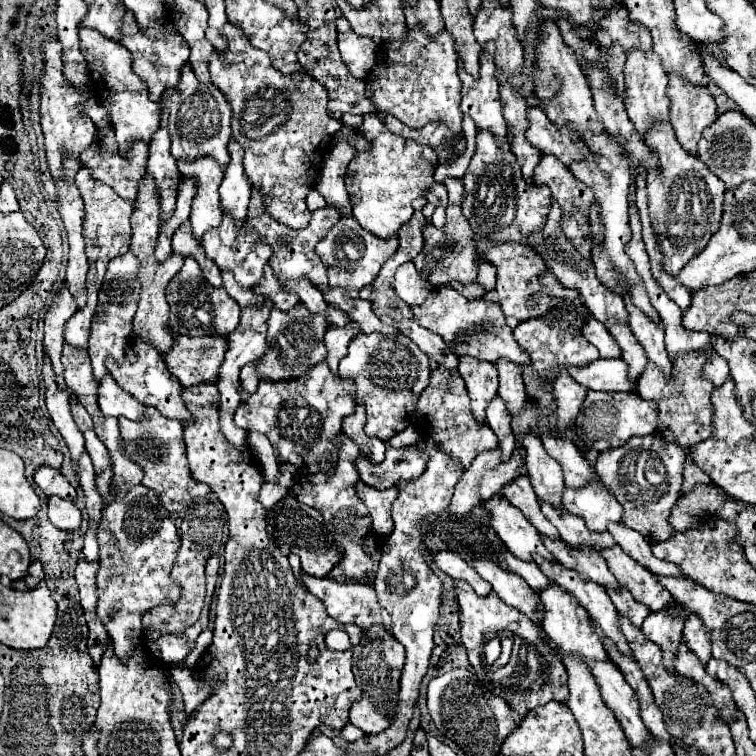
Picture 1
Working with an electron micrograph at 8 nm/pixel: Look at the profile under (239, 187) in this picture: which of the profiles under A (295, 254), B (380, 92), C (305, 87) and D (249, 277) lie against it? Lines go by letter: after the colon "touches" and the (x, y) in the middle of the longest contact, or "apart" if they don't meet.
A: touches (248, 205)
B: apart
C: touches (242, 161)
D: touches (234, 222)

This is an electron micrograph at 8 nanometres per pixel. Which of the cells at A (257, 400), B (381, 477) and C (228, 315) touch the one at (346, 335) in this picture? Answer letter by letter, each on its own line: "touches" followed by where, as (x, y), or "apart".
A: touches (330, 368)
B: apart
C: apart

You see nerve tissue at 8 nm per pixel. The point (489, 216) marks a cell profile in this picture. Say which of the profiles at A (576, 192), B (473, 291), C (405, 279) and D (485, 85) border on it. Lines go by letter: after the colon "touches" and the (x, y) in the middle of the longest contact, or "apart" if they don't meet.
A: touches (546, 187)
B: apart
C: apart
D: touches (493, 136)

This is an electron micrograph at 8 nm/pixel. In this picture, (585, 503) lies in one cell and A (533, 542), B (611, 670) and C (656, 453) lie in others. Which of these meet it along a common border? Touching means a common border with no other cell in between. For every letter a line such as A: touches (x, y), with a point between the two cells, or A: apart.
A: apart
B: apart
C: touches (614, 499)

